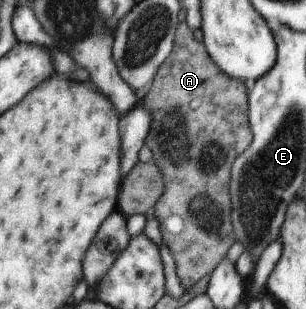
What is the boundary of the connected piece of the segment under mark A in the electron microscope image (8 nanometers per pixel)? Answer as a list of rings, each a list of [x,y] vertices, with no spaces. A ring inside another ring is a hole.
[[[179,22],[173,34],[172,50],[157,68],[150,90],[143,91],[142,104],[152,114],[150,130],[146,133],[144,145],[151,150],[151,160],[159,164],[164,175],[164,194],[155,202],[152,213],[159,222],[161,240],[169,248],[176,276],[184,292],[187,292],[190,286],[196,286],[200,278],[208,276],[223,258],[228,258],[228,250],[232,250],[232,243],[237,241],[232,228],[232,202],[228,184],[232,160],[252,142],[252,127],[249,126],[248,118],[250,85],[249,81],[233,79],[221,72],[215,62],[212,62],[207,46],[200,42],[200,38],[196,38],[196,30],[190,30],[186,23]],[[164,112],[176,112],[178,116],[182,114],[182,118],[178,118],[178,122],[172,118],[164,118]],[[170,216],[178,216],[182,220],[182,229],[178,232],[166,230],[166,220]]]

